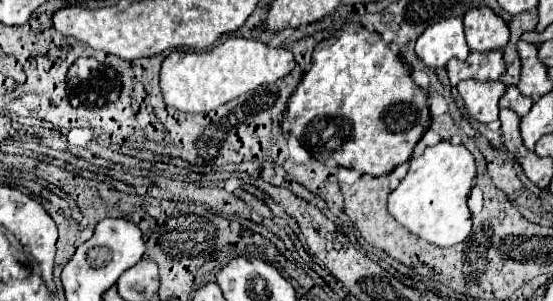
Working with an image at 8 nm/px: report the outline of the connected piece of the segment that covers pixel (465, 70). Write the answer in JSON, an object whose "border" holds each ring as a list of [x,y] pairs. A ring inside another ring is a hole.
{"border":[[[489,50],[489,52],[471,52],[467,60],[457,60],[453,58],[447,64],[449,80],[455,86],[461,80],[499,80],[499,76],[505,74],[505,60],[503,60],[503,50]]]}

